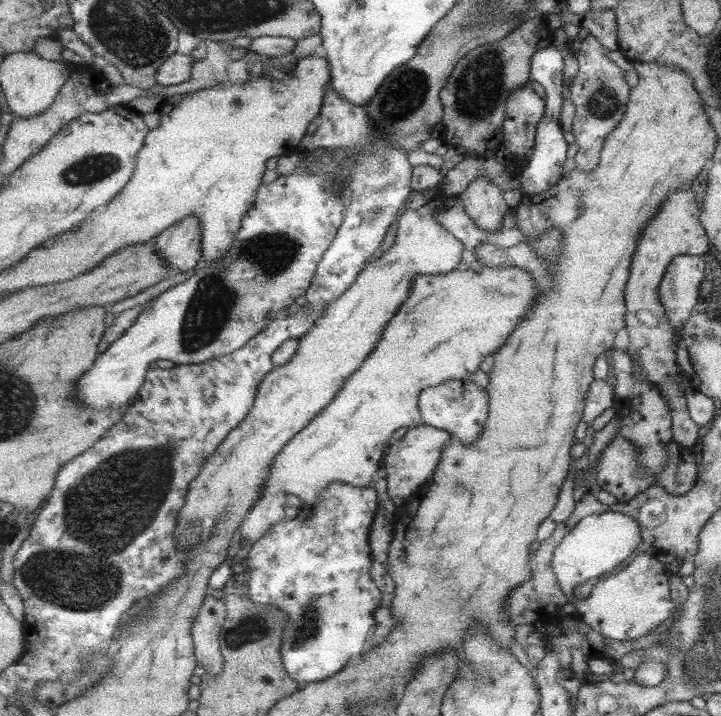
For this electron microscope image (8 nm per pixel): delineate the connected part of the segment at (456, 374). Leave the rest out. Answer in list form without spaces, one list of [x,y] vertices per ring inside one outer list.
[[[447,196],[436,214],[451,234],[455,235],[465,246],[462,263],[457,269],[447,274],[420,274],[412,286],[409,298],[402,304],[402,308],[387,325],[383,339],[375,348],[374,353],[367,357],[367,361],[345,383],[343,390],[336,394],[334,402],[322,414],[315,417],[299,434],[296,434],[287,446],[279,453],[271,464],[271,480],[263,489],[262,498],[256,502],[250,513],[247,513],[244,524],[237,530],[239,543],[261,540],[275,523],[285,518],[287,494],[297,496],[309,507],[319,502],[322,492],[335,482],[347,483],[353,486],[369,487],[377,479],[377,472],[386,467],[386,453],[390,450],[395,430],[403,426],[412,428],[422,424],[424,418],[419,410],[419,396],[427,387],[439,386],[450,380],[469,381],[473,374],[481,368],[486,356],[495,356],[505,347],[507,339],[515,333],[515,329],[523,318],[530,313],[534,299],[538,295],[538,287],[531,271],[514,264],[504,264],[502,268],[494,269],[483,265],[476,255],[475,249],[481,243],[496,244],[498,248],[511,248],[521,242],[526,242],[532,250],[544,258],[552,260],[558,252],[562,241],[562,234],[557,229],[547,229],[536,241],[532,241],[518,225],[518,218],[514,210],[507,213],[502,220],[500,231],[490,233],[483,230],[466,211],[461,196]]]

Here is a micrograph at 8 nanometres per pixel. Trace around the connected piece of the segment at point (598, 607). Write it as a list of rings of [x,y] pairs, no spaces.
[[[646,552],[634,555],[630,564],[619,572],[593,581],[587,598],[573,599],[571,604],[575,607],[575,616],[604,638],[623,642],[650,634],[664,620],[671,620],[675,612],[674,604],[669,599],[668,575],[665,565],[654,556]]]

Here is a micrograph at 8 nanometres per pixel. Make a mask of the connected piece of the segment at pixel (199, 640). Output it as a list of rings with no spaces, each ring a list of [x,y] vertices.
[[[207,593],[199,616],[194,620],[195,654],[198,664],[206,673],[221,674],[224,669],[224,656],[220,634],[227,617],[226,605],[222,599]]]

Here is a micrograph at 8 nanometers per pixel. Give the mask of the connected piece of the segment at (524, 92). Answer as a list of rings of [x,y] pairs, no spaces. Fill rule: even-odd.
[[[521,87],[507,100],[505,147],[511,154],[528,154],[534,145],[536,124],[544,115],[544,100],[537,88]]]

